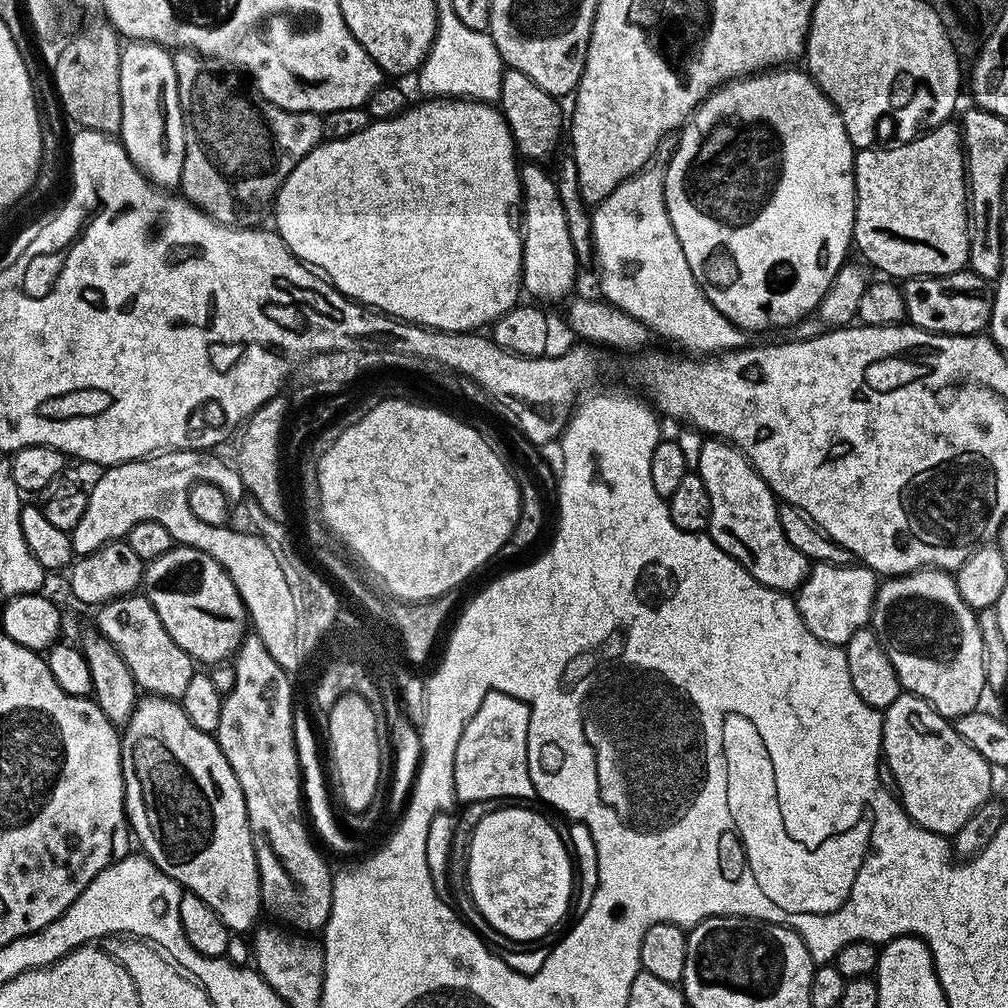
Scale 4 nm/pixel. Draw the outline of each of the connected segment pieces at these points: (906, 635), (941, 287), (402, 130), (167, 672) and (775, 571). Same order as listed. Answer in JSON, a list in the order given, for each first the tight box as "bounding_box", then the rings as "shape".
[{"bounding_box":[871,568,986,718],"shape":[[[921,568],[919,572],[908,572],[904,576],[888,578],[879,585],[876,600],[872,604],[871,627],[877,636],[886,637],[886,647],[888,657],[894,666],[894,670],[900,679],[900,687],[903,691],[913,692],[915,696],[921,696],[934,710],[938,710],[938,714],[949,718],[957,718],[962,715],[970,714],[971,711],[979,709],[982,702],[984,692],[986,693],[986,677],[984,674],[984,636],[980,632],[980,621],[977,613],[968,605],[965,593],[956,585],[956,580],[951,571],[943,568]]]},{"bounding_box":[900,270,992,335],"shape":[[[971,270],[938,277],[909,277],[900,288],[905,317],[916,328],[927,332],[977,335],[991,323],[992,314],[992,299],[984,294],[982,287],[984,281]]]},{"bounding_box":[274,98,524,334],"shape":[[[428,98],[423,102],[425,104],[420,104],[417,108],[408,106],[392,118],[373,119],[370,130],[350,134],[341,140],[317,143],[311,152],[301,156],[293,167],[293,172],[280,187],[274,204],[274,228],[299,260],[323,273],[333,289],[349,299],[386,316],[418,324],[440,334],[472,334],[495,324],[499,316],[517,307],[519,300],[516,299],[520,292],[522,296],[524,241],[517,221],[516,224],[512,221],[512,207],[515,204],[517,207],[522,200],[518,163],[516,164],[518,153],[516,144],[512,141],[512,132],[499,107],[466,98]]]},{"bounding_box":[95,594,194,698],"shape":[[[133,594],[122,596],[119,600],[109,600],[97,612],[100,613],[96,616],[95,627],[118,650],[137,685],[145,693],[169,698],[186,694],[186,685],[190,683],[194,671],[194,661],[178,647],[174,638],[170,638],[147,596]]]},{"bounding_box":[695,438,810,593],"shape":[[[708,438],[701,446],[701,458],[695,471],[700,473],[706,486],[706,494],[710,494],[710,518],[708,519],[707,535],[723,552],[730,554],[748,571],[762,586],[770,586],[779,592],[795,593],[808,577],[810,562],[782,534],[782,522],[777,497],[773,496],[767,482],[757,474],[756,467],[741,454],[734,445],[723,438]]]}]

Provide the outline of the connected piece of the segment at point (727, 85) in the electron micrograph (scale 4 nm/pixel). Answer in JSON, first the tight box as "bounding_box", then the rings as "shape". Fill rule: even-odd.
{"bounding_box":[662,70,856,334],"shape":[[[760,70],[743,78],[733,78],[717,87],[704,97],[702,103],[692,113],[690,119],[679,129],[680,141],[668,160],[668,169],[662,172],[662,199],[664,210],[678,234],[678,242],[690,262],[690,270],[704,291],[704,296],[732,324],[748,334],[768,332],[771,328],[784,328],[795,325],[797,321],[817,311],[820,300],[827,294],[832,279],[849,259],[848,248],[853,247],[852,227],[856,217],[856,178],[854,175],[853,137],[844,124],[840,113],[828,101],[824,91],[812,81],[807,71],[776,72],[780,70]],[[755,140],[764,140],[768,144],[780,147],[780,160],[760,160],[764,148],[755,144]],[[695,180],[709,180],[712,184],[721,184],[721,188],[696,188]]]}

